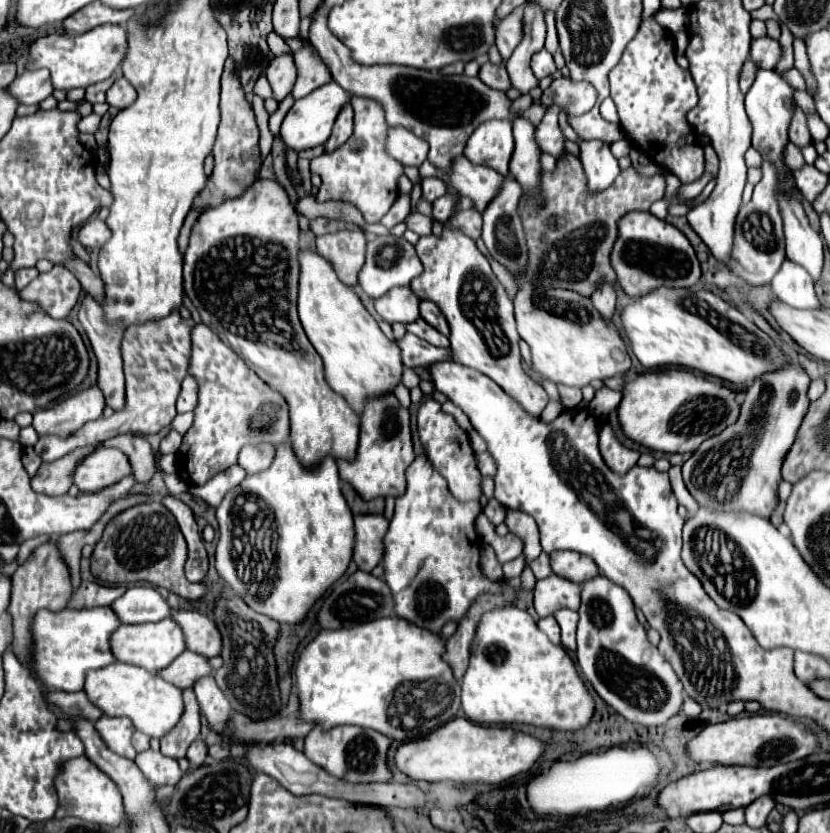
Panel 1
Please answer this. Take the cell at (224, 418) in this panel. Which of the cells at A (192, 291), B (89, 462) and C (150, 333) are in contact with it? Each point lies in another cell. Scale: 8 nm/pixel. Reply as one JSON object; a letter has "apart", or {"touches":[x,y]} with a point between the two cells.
{"A":{"touches":[254,372]},"B":"apart","C":{"touches":[191,348]}}

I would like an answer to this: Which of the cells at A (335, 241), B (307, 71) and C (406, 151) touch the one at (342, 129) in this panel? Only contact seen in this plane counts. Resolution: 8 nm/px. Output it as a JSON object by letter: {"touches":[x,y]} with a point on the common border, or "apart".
{"A":"apart","B":"apart","C":"apart"}

